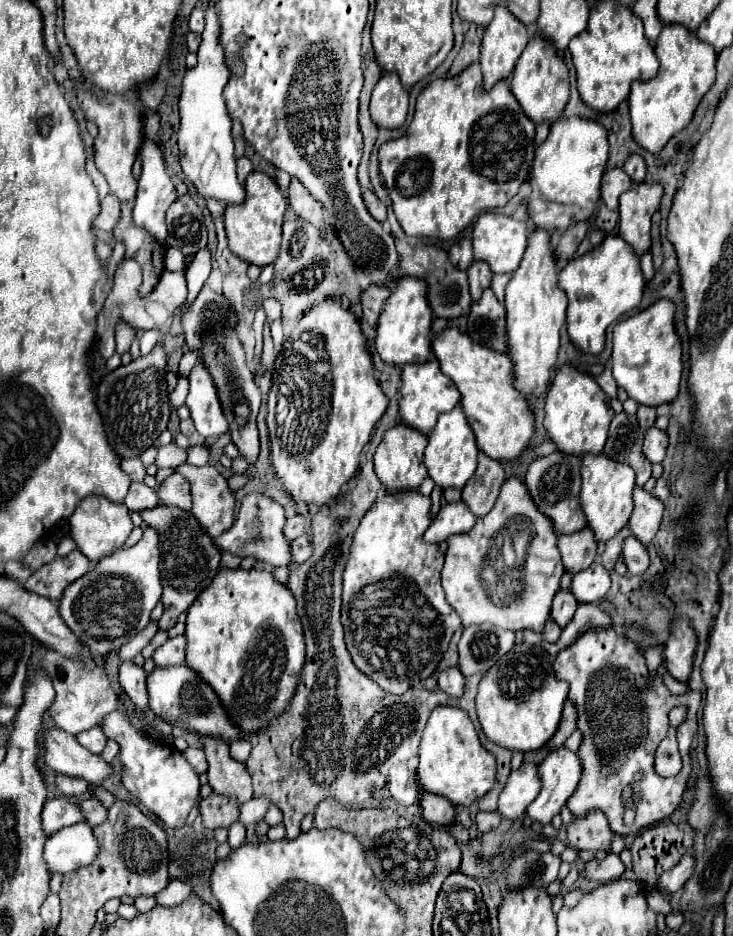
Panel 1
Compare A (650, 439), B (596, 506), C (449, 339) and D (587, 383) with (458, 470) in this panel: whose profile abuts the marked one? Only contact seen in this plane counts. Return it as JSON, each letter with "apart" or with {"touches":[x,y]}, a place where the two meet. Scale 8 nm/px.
{"A":"apart","B":"apart","C":{"touches":[470,427]},"D":"apart"}

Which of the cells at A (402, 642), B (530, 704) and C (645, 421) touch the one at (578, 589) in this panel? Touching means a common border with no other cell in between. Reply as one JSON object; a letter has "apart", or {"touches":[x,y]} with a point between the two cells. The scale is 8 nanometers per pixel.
{"A":"apart","B":"apart","C":"apart"}

